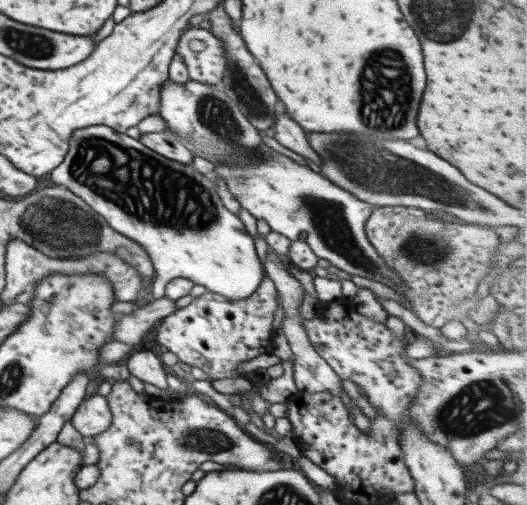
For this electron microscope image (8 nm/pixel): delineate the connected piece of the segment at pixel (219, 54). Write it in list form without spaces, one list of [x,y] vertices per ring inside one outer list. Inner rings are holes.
[[[189,27],[181,33],[174,52],[183,59],[189,82],[219,86],[227,68],[225,48],[207,29]]]

